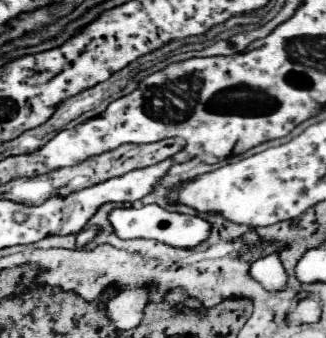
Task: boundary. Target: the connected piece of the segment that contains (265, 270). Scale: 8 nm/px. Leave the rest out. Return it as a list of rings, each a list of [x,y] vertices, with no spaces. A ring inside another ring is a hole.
[[[271,253],[267,257],[261,257],[257,259],[251,269],[249,269],[249,275],[259,281],[267,291],[279,291],[285,287],[287,283],[287,273],[281,265],[281,259],[277,253]]]

